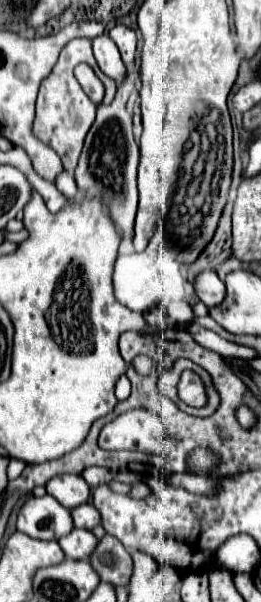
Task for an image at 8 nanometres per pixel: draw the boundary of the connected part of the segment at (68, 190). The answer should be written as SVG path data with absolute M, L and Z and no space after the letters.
M65 172L65 174L61 174L59 178L56 178L55 185L63 192L63 194L67 194L67 198L73 198L75 192L77 192L75 180L69 176L69 172Z

